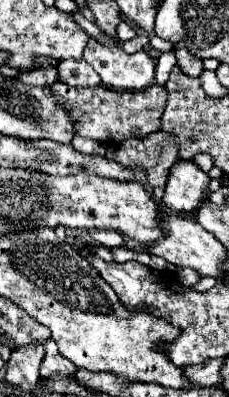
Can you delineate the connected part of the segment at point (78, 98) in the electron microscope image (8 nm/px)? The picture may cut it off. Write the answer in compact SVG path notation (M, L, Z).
M56 82L50 88L54 98L76 120L76 134L104 144L120 144L128 138L146 138L148 134L160 130L160 120L168 98L166 86L160 84L150 84L138 92L120 92L104 86L74 88L62 82Z

